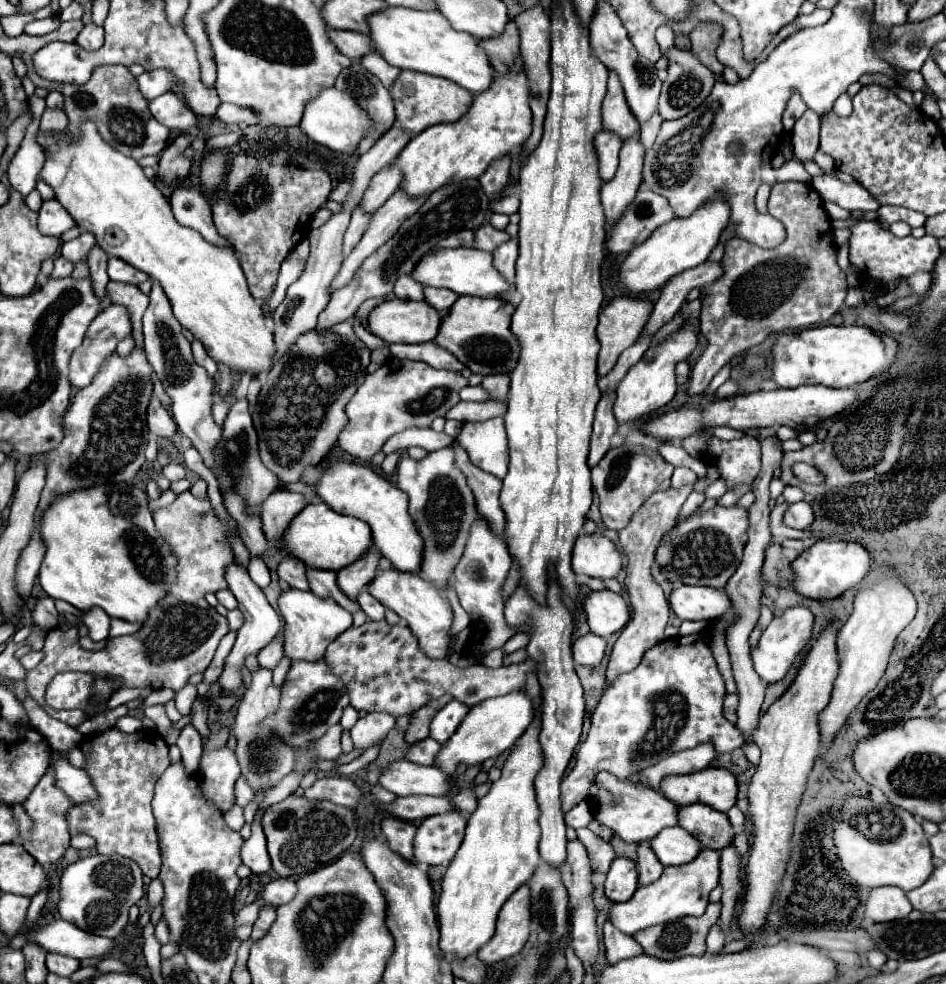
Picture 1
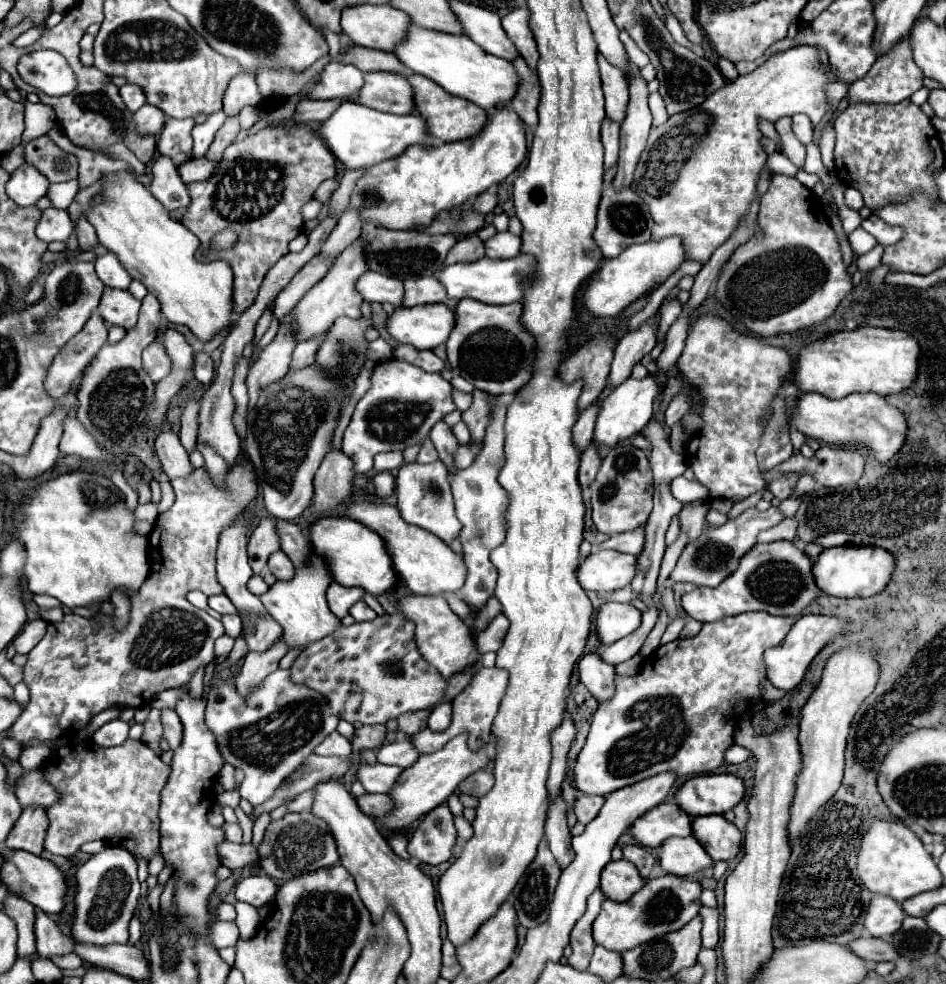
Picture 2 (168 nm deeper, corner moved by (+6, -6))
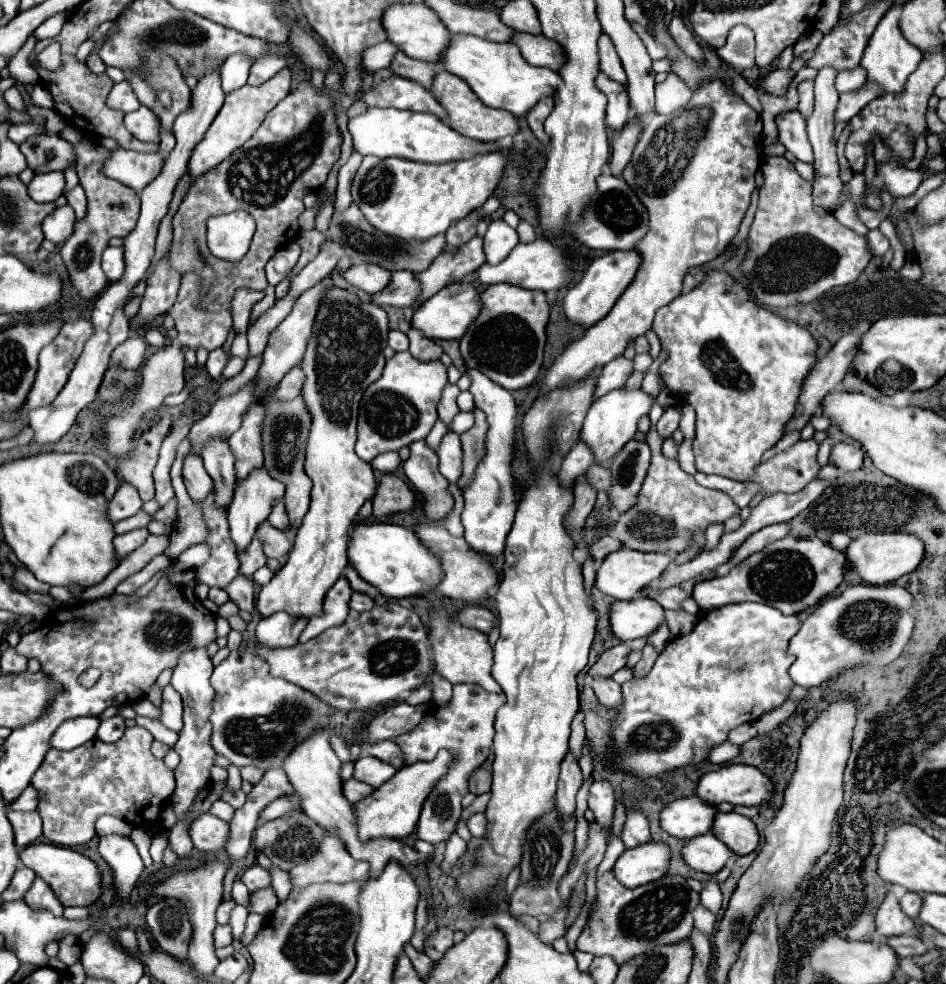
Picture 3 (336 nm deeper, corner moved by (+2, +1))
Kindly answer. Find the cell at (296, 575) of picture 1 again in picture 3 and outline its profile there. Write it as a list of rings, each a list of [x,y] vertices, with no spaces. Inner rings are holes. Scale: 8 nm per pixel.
[[[268,522],[264,526],[260,526],[260,530],[256,532],[256,536],[264,538],[264,554],[268,558],[278,560],[278,562],[284,562],[286,556],[288,556],[288,552],[292,550],[292,540],[288,538],[288,534],[276,530]]]

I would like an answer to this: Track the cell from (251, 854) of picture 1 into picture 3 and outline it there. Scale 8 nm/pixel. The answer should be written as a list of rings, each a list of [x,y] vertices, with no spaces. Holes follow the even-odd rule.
[[[204,812],[190,826],[190,838],[202,852],[222,852],[230,840],[230,828],[220,818]]]

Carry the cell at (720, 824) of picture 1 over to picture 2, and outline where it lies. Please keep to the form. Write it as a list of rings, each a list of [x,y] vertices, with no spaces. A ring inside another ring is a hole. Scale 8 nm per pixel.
[[[722,815],[694,817],[692,831],[714,861],[728,861],[740,853],[742,833]]]

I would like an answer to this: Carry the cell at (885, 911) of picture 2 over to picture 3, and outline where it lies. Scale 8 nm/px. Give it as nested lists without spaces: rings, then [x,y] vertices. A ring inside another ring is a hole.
[[[888,892],[876,912],[876,934],[898,936],[912,932],[914,932],[914,920],[902,912],[898,898],[892,892]]]

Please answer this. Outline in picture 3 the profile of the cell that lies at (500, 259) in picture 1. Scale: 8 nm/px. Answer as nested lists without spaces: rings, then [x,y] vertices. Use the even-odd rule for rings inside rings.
[[[494,220],[484,236],[484,254],[488,264],[502,262],[518,244],[518,234],[504,220]]]

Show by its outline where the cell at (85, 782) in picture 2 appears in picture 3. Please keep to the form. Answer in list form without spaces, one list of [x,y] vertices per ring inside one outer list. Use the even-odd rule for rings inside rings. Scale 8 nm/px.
[[[134,726],[126,728],[124,736],[114,744],[104,744],[98,738],[94,738],[68,752],[50,750],[32,778],[32,786],[40,794],[38,812],[44,820],[44,836],[58,846],[70,848],[78,844],[88,844],[96,836],[94,824],[102,814],[114,814],[132,826],[148,824],[148,814],[156,814],[156,818],[152,820],[158,820],[158,814],[162,812],[160,804],[166,804],[174,792],[174,772],[166,768],[164,760],[156,758],[150,752],[152,740],[154,738],[146,728]]]

